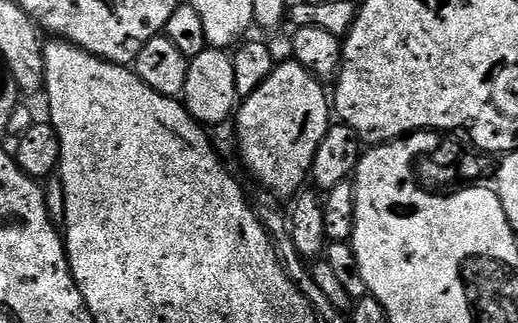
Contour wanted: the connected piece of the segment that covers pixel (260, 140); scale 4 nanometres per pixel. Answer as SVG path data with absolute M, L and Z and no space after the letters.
M279 61L268 80L256 92L245 95L236 111L242 158L251 176L278 198L293 199L305 187L316 152L331 128L332 102L322 86L320 79L298 62Z

